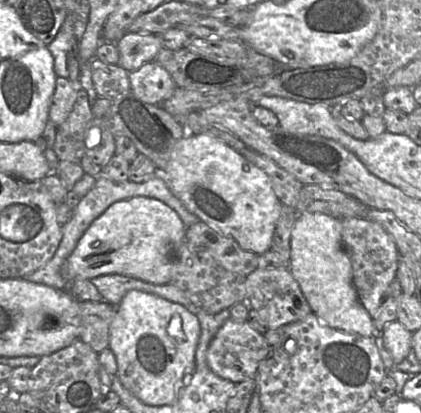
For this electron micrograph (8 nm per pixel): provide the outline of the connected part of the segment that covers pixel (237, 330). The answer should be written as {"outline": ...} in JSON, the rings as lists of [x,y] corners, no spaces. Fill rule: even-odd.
{"outline":[[[229,318],[208,346],[208,365],[219,377],[236,384],[248,379],[256,379],[259,362],[263,358],[264,344],[264,335],[255,330],[247,321],[239,322]]]}

